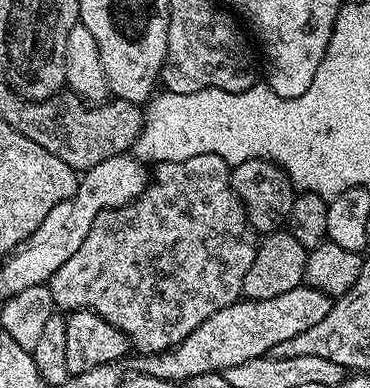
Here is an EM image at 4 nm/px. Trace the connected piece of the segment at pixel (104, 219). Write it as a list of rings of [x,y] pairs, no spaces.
[[[198,154],[194,158],[155,165],[150,176],[150,183],[139,198],[121,208],[111,208],[105,212],[99,212],[90,226],[90,234],[86,234],[86,242],[82,242],[82,246],[78,246],[77,252],[68,261],[62,262],[62,266],[58,266],[58,270],[52,275],[47,286],[52,291],[57,309],[63,310],[65,313],[93,312],[106,318],[106,322],[110,326],[122,330],[122,334],[128,338],[129,345],[137,353],[165,352],[178,346],[182,342],[182,338],[186,338],[199,324],[206,322],[206,318],[210,318],[210,314],[241,299],[242,282],[246,282],[246,273],[250,271],[250,266],[254,266],[257,243],[257,233],[253,232],[248,224],[240,199],[232,189],[230,166],[225,160],[218,158],[218,154]]]

